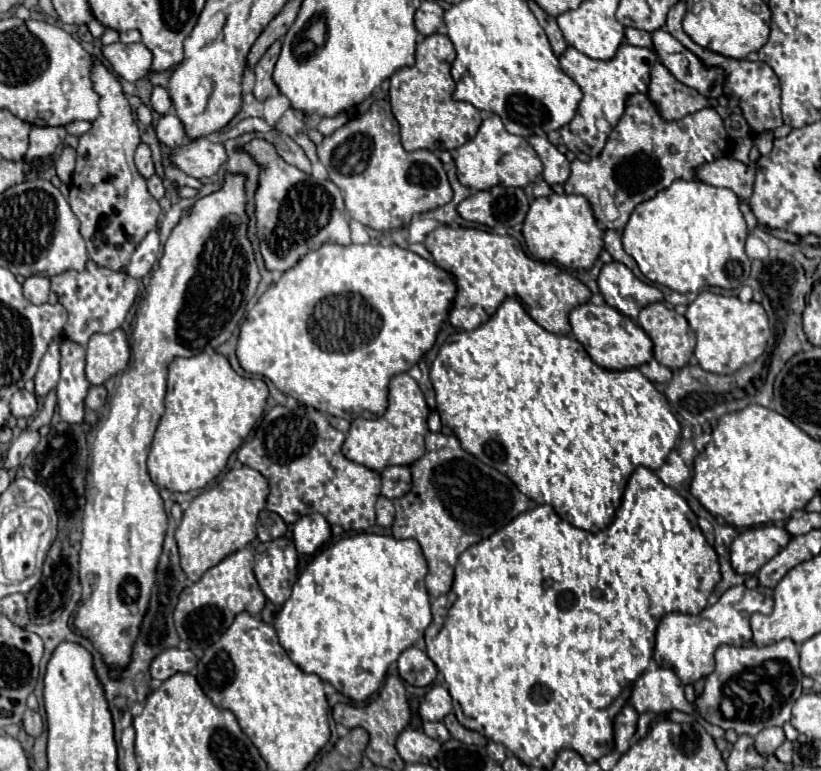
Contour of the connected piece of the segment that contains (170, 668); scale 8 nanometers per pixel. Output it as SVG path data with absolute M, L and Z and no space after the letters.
M168 648L160 652L150 666L150 674L156 680L166 680L176 672L192 672L196 666L196 656L188 648Z

